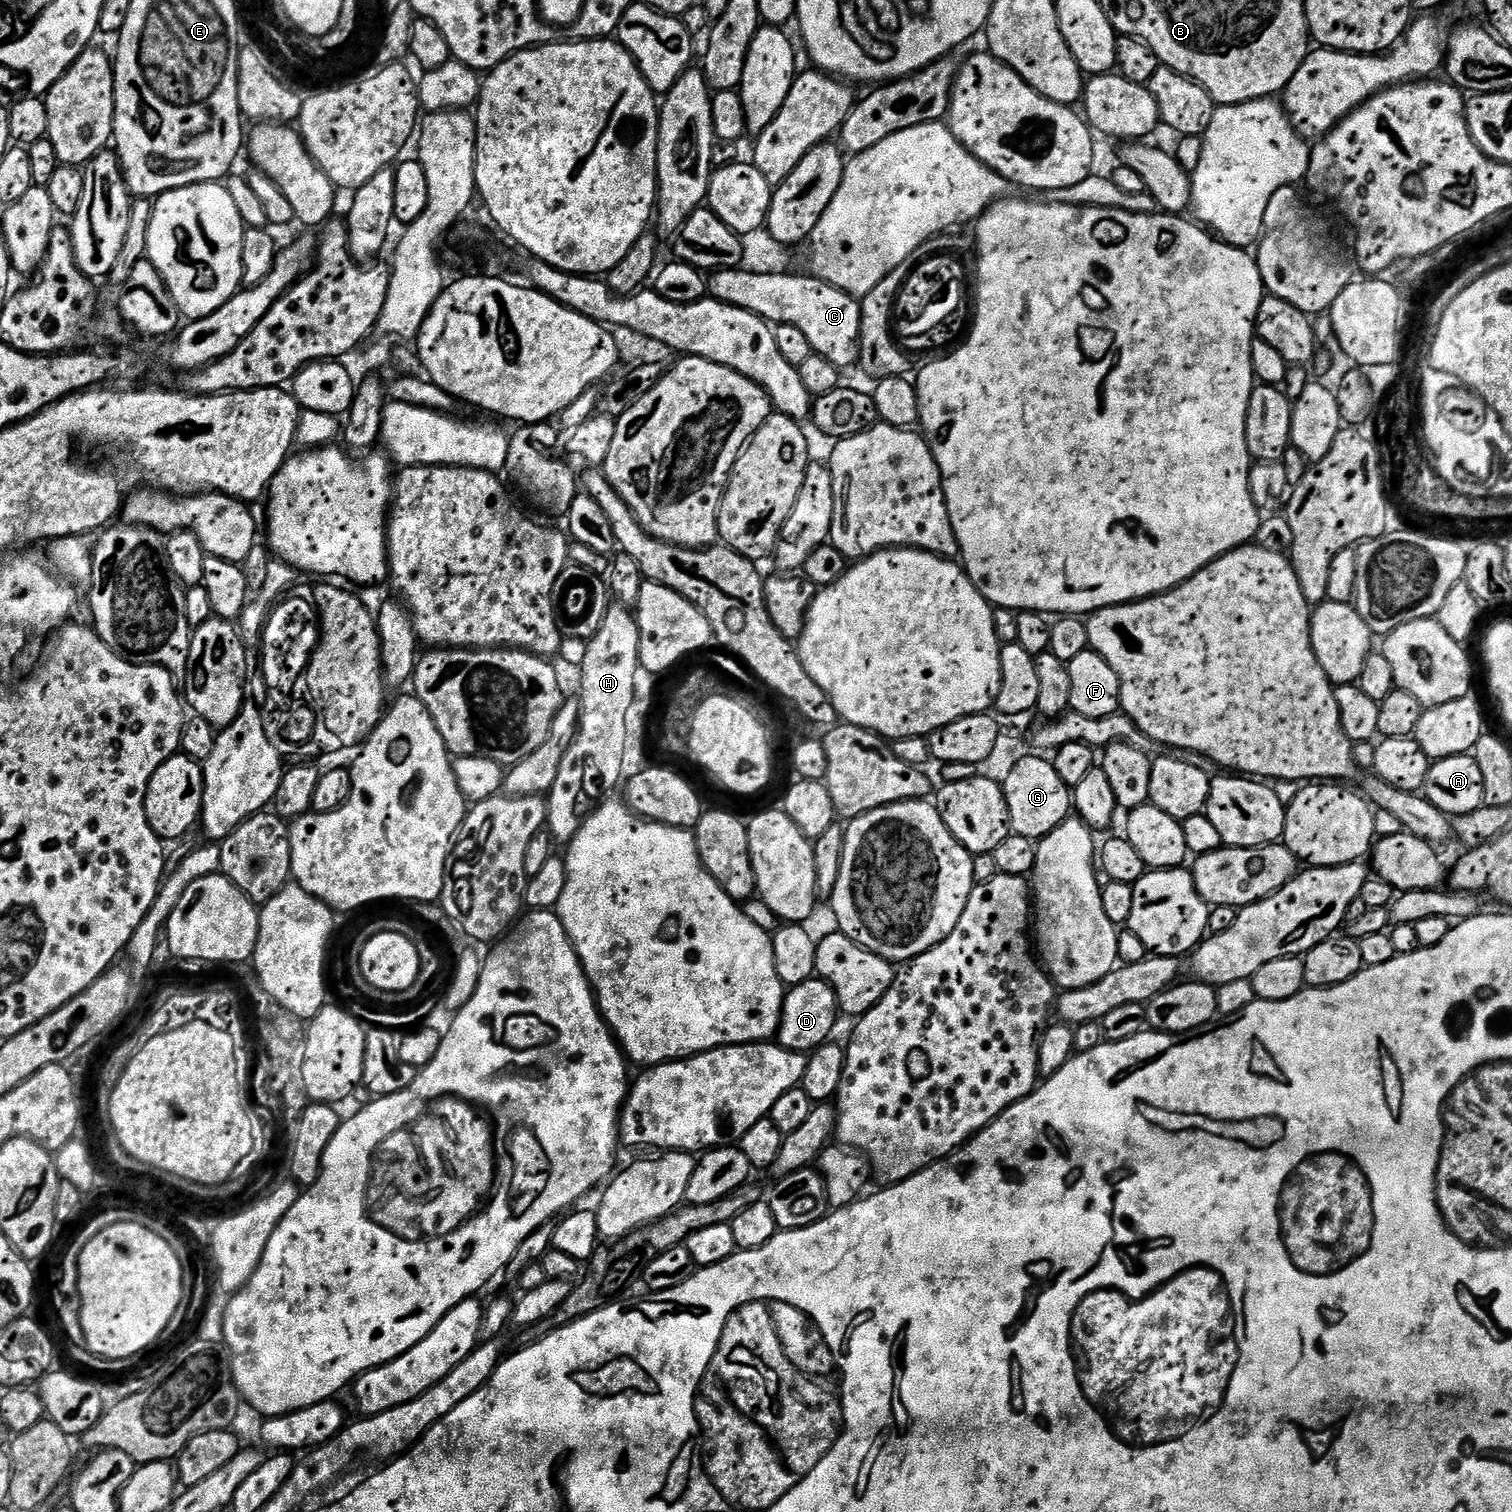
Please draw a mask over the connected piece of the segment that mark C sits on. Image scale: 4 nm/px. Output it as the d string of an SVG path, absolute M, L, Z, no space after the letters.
M742 267L723 268L720 272L711 273L708 280L708 291L711 299L723 304L729 304L730 306L738 306L742 310L750 310L773 326L777 324L798 326L798 330L802 330L802 334L806 334L806 339L810 342L813 353L816 356L825 356L830 362L834 362L836 368L847 370L851 364L852 366L855 365L860 358L861 301L857 297L846 294L842 290L838 290L834 286L816 279L811 274L805 274L805 276L792 275L791 271L782 274L752 274Z

